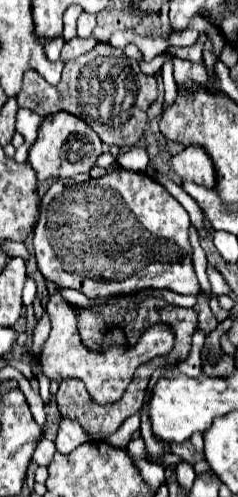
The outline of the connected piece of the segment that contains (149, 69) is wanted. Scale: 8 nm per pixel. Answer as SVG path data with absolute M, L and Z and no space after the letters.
M160 54L150 62L142 60L139 62L141 71L147 75L153 75L162 68L163 64L165 63L165 59L165 54Z

